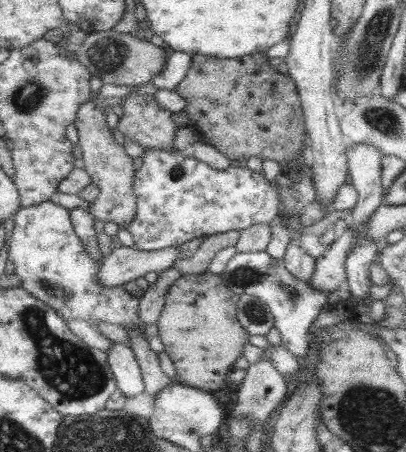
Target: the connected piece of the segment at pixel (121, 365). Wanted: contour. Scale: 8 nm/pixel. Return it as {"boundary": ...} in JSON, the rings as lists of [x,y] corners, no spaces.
{"boundary":[[[115,342],[109,353],[109,361],[119,383],[119,389],[128,397],[138,397],[147,391],[143,369],[132,346]]]}

